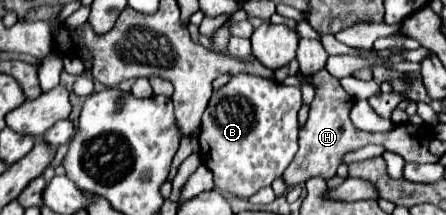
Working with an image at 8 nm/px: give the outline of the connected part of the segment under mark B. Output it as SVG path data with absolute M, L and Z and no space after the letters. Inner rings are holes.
M239 74L213 92L201 118L199 156L213 172L215 186L229 194L249 198L259 188L271 186L297 152L297 112L301 90L267 78Z

